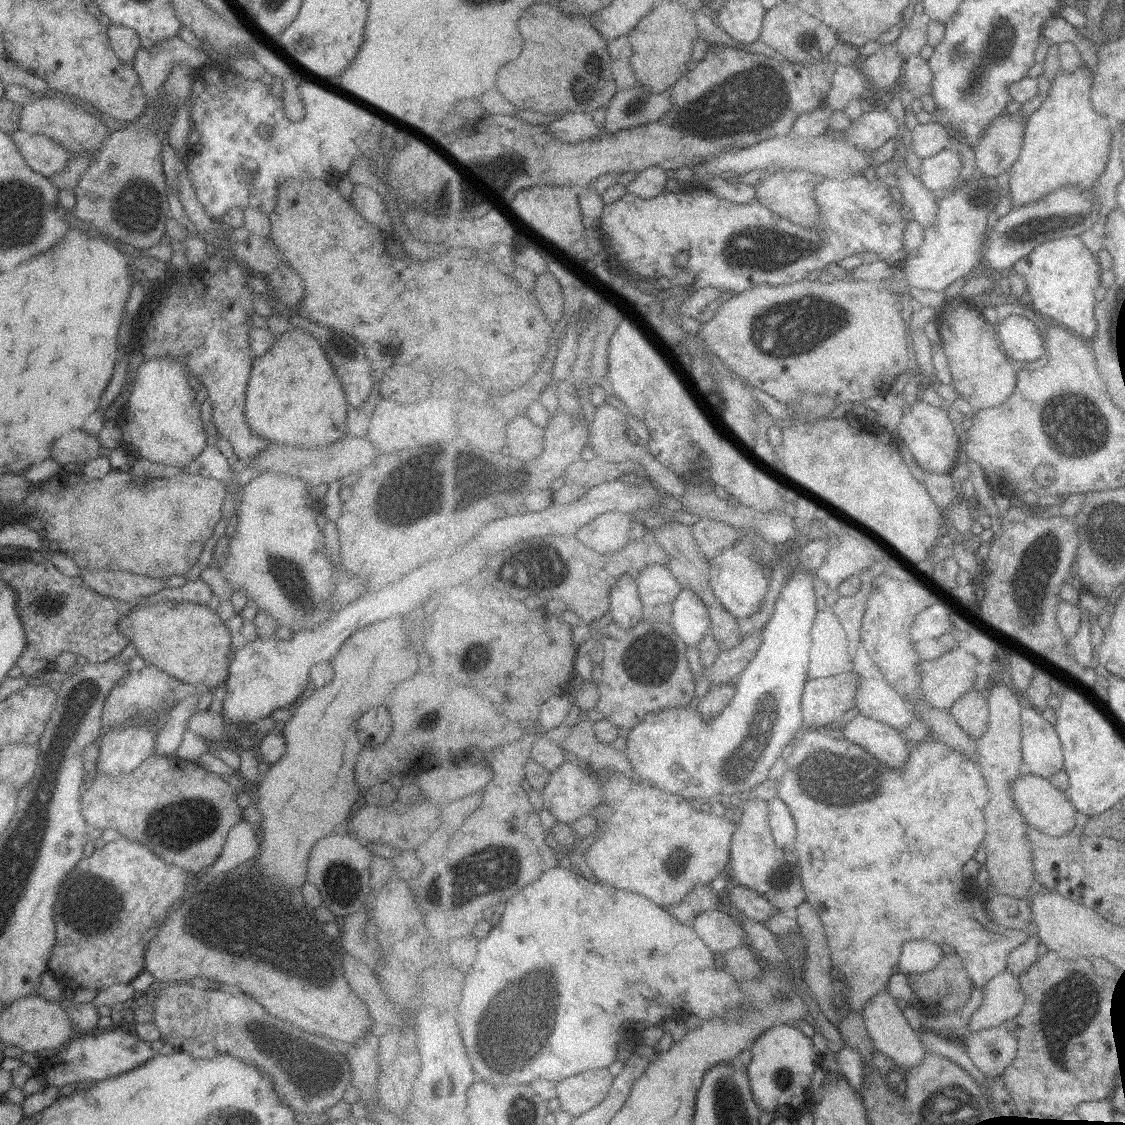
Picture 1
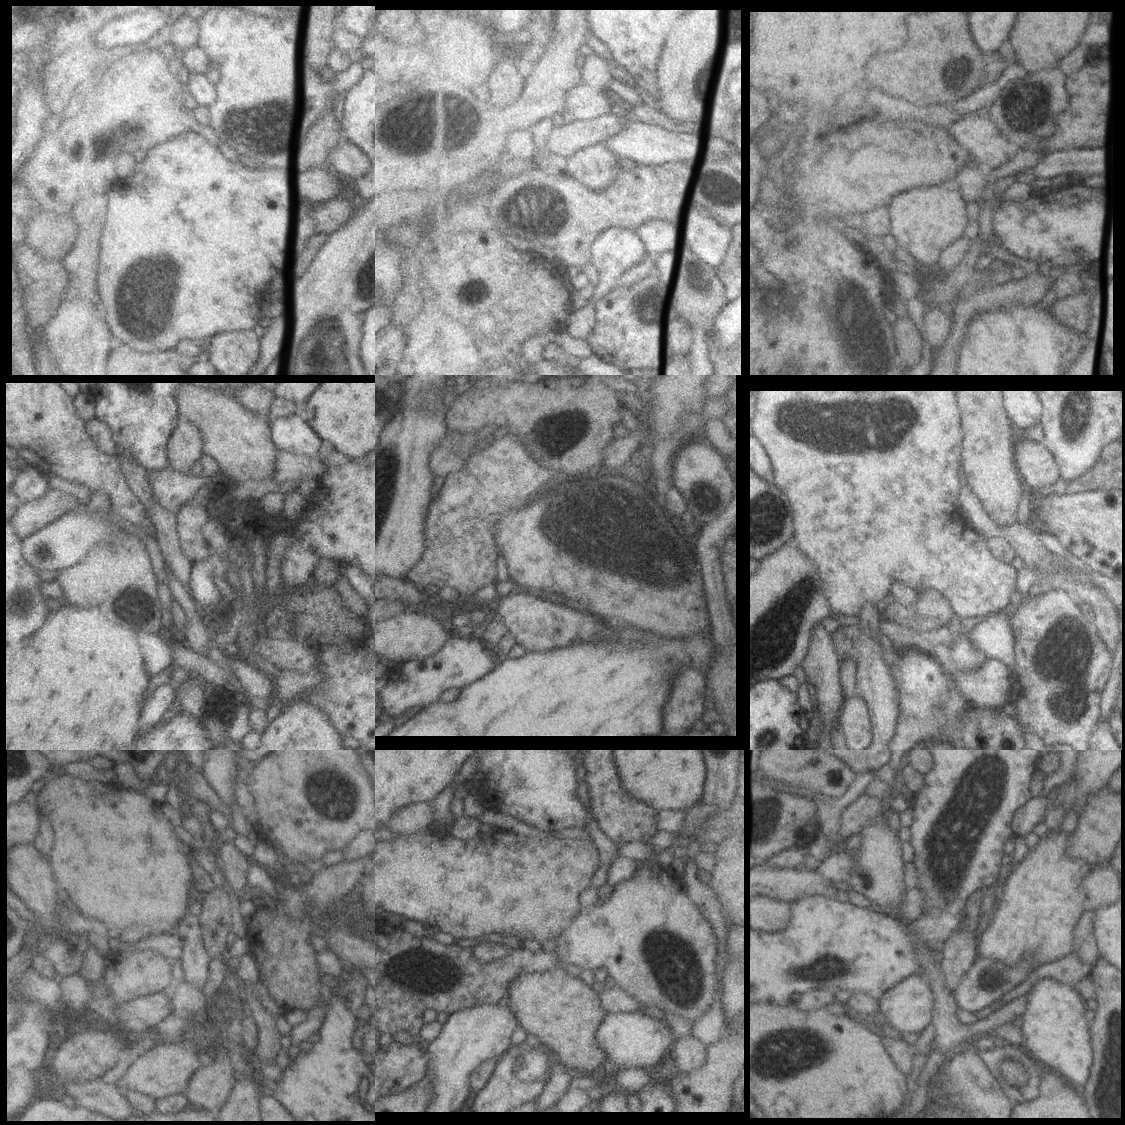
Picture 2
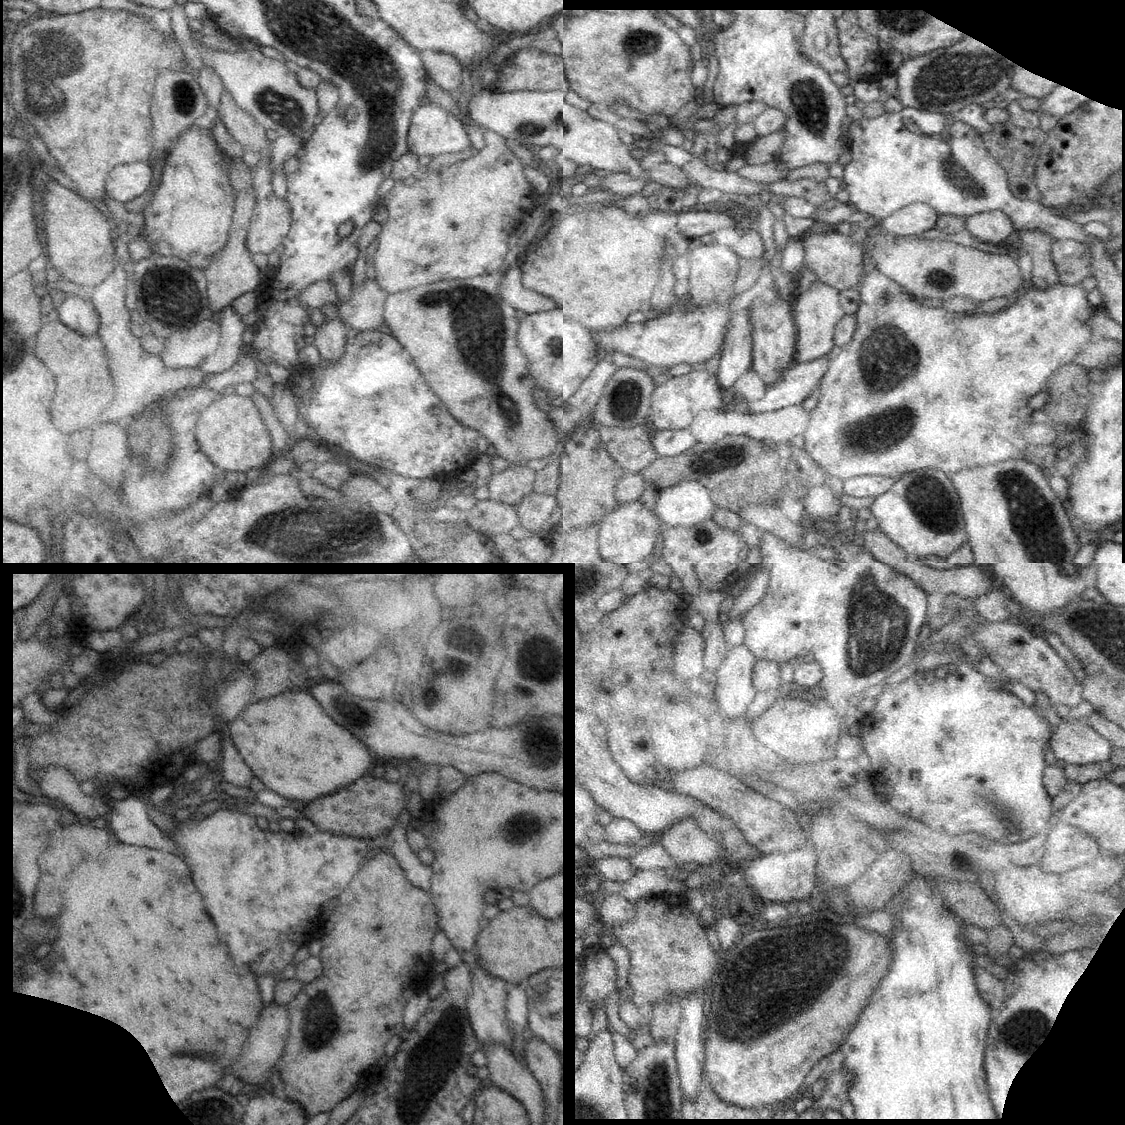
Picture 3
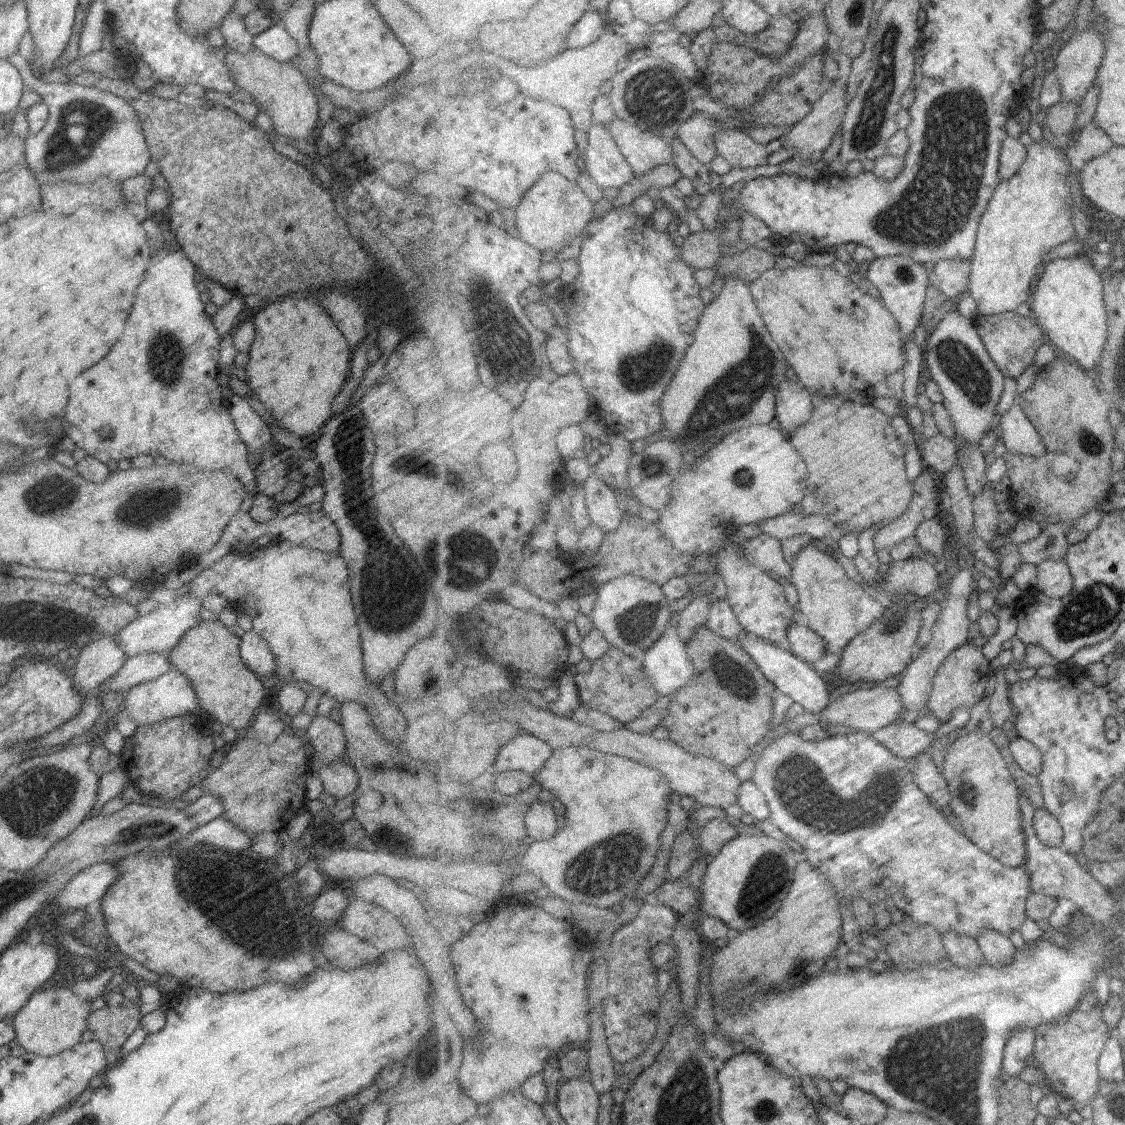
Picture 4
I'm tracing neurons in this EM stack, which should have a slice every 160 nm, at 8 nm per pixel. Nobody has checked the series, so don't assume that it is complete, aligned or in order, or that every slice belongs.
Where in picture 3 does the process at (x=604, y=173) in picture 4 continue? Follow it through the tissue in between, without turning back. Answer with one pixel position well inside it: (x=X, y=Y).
(x=227, y=353)

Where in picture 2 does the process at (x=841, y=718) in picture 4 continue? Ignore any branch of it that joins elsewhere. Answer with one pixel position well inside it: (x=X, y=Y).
(x=165, y=1072)

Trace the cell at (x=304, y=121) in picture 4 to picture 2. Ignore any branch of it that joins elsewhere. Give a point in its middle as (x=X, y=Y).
(x=240, y=441)

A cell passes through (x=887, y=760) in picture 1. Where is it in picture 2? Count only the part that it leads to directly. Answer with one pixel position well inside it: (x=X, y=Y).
(x=107, y=1099)

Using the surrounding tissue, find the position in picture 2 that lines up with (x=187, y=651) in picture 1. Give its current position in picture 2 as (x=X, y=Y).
(x=556, y=1016)

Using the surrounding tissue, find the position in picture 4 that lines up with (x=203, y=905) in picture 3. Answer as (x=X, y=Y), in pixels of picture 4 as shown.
(x=114, y=345)

